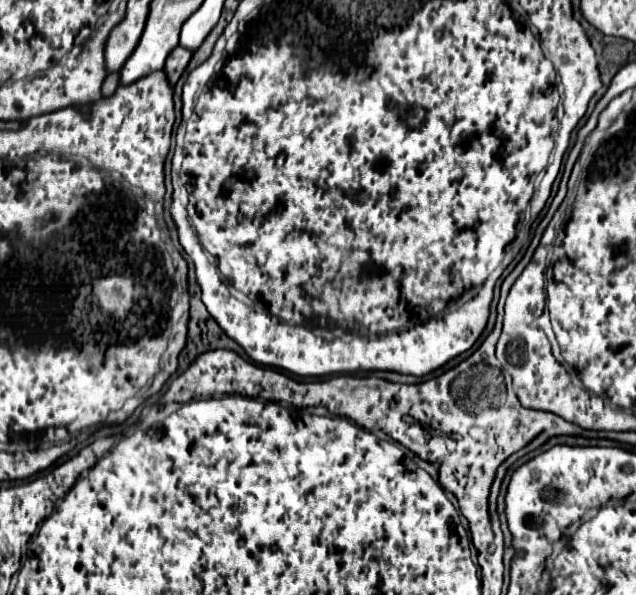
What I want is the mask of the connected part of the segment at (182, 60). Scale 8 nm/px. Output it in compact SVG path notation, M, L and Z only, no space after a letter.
M175 47L175 49L169 53L163 71L165 71L165 75L167 75L167 79L169 79L171 85L175 85L175 83L179 81L179 77L181 77L181 73L183 73L183 69L187 67L189 59L191 59L191 51L181 49L181 47Z

